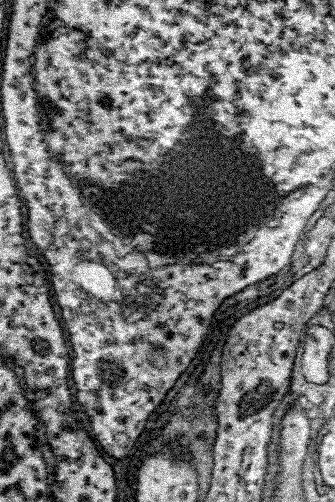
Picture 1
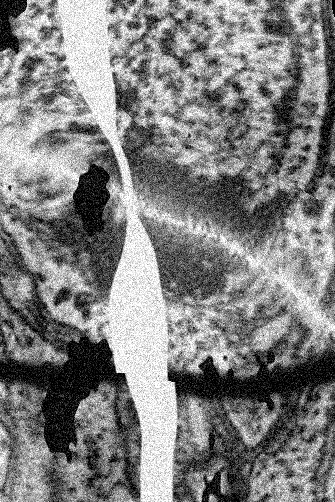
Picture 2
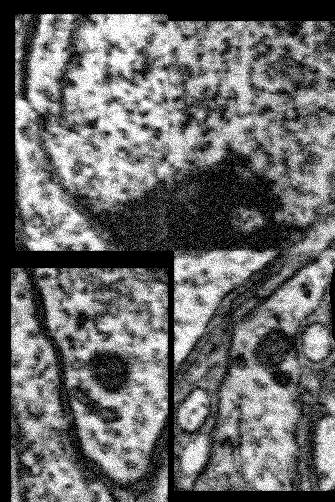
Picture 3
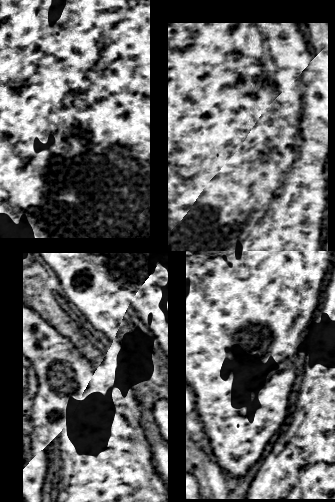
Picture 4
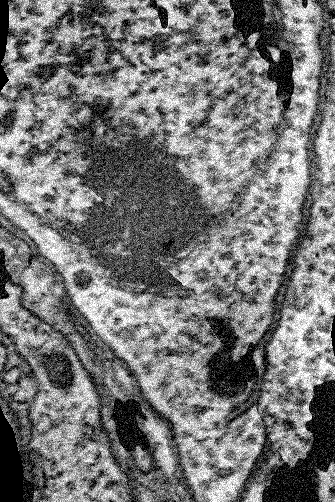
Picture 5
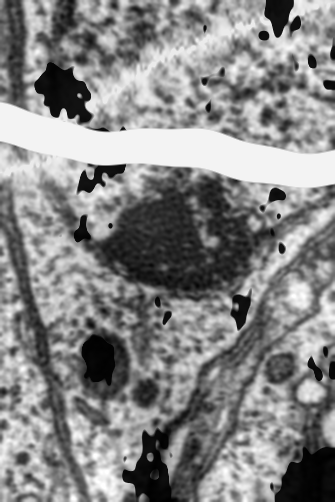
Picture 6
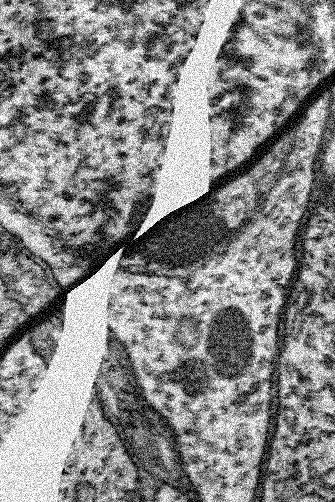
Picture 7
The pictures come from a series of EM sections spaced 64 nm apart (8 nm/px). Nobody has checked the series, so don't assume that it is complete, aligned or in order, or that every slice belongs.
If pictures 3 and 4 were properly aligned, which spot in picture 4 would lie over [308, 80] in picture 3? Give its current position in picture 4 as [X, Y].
[7, 52]

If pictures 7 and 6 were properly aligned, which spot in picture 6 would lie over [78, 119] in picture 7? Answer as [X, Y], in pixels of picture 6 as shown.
[246, 93]

